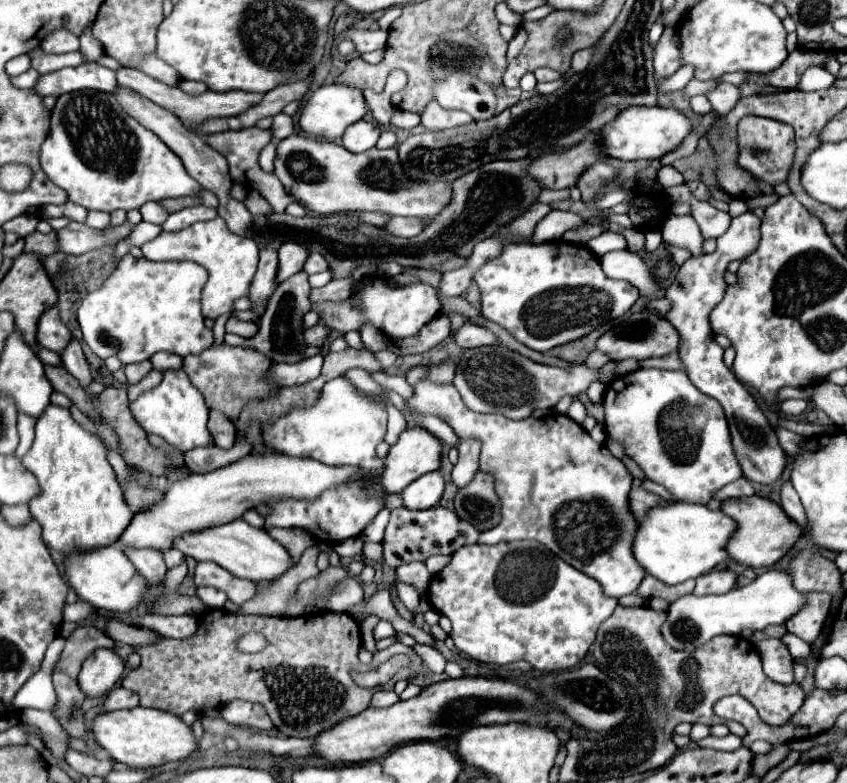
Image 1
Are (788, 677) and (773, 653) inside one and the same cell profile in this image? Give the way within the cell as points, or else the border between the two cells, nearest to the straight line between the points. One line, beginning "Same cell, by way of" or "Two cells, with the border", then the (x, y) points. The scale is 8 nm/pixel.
Same cell, by way of (784, 677)

